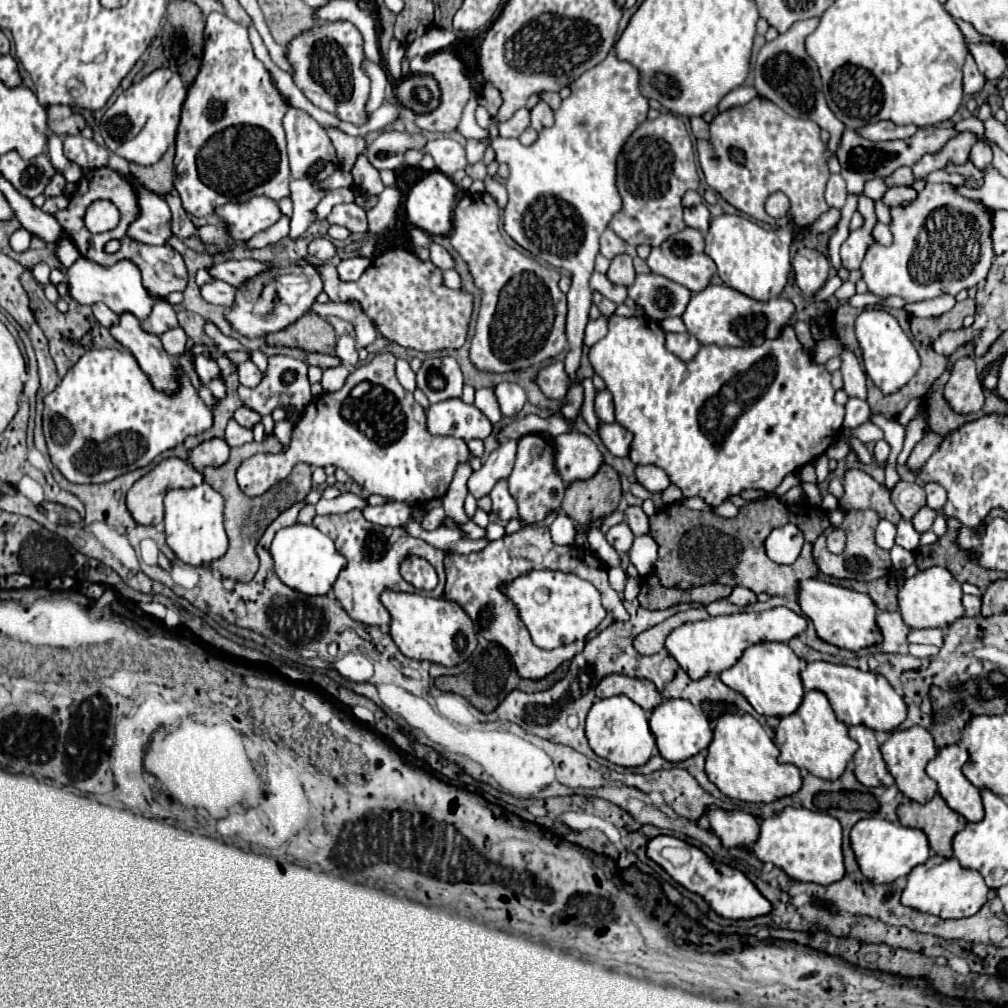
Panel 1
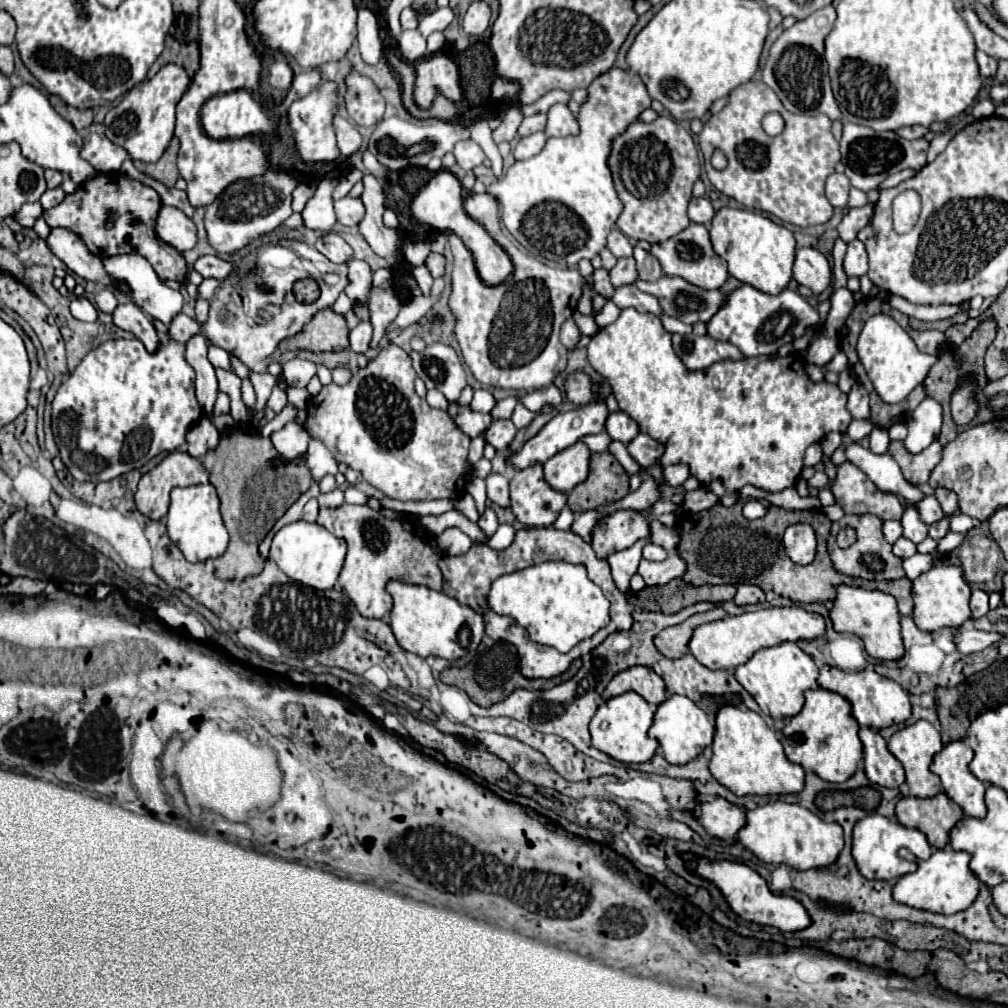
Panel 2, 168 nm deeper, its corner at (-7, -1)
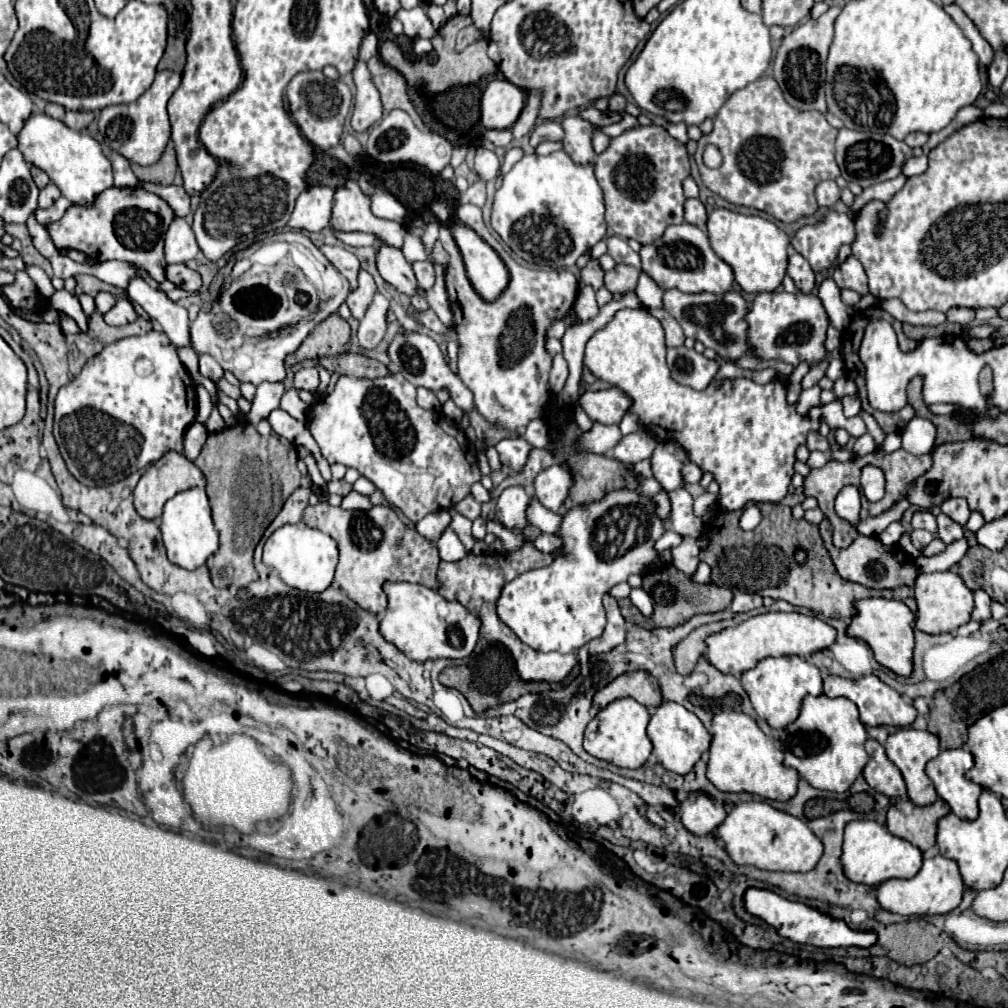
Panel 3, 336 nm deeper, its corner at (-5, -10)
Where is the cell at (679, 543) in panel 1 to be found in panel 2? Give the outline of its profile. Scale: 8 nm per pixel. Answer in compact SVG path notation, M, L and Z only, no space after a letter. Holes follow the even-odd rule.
M740 499L732 507L724 505L714 505L706 511L684 515L678 521L678 531L682 535L678 543L678 553L686 561L686 571L682 575L682 581L690 585L720 585L720 583L730 583L730 585L758 585L762 591L774 591L776 595L788 597L796 603L822 603L822 601L832 601L836 591L834 587L844 583L844 585L856 585L862 589L878 589L882 593L894 595L902 603L902 615L912 615L912 581L908 579L898 579L898 581L866 581L866 579L854 579L848 575L838 573L830 557L826 553L826 539L830 535L830 519L822 511L788 511L782 507L776 507L762 499L762 505L768 509L768 513L756 521L750 521L742 515L742 507L750 499ZM790 523L810 523L812 529L816 531L818 537L818 549L816 549L816 559L810 565L796 565L788 559L782 547L782 535Z

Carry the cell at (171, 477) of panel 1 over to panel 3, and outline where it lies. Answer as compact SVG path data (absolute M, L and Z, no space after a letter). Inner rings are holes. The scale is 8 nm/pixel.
M168 450L158 462L154 462L138 480L136 488L134 488L134 508L142 518L158 518L162 516L162 508L164 502L168 498L172 498L174 494L188 490L188 488L196 488L196 486L204 486L204 474L196 468L194 462L190 462L184 454L180 452L172 452Z

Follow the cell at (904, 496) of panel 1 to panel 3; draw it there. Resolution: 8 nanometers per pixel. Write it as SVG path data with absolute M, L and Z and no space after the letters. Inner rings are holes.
M940 514L936 520L938 520L938 536L946 544L952 544L964 536L964 528L956 524L952 518L948 518L946 514Z

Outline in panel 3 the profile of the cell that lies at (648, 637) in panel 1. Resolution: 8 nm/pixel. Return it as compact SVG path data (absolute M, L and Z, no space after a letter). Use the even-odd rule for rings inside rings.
M722 620L722 622L714 622L714 624L704 624L700 628L696 628L694 632L690 632L676 648L674 648L674 662L676 662L676 668L682 676L690 674L698 662L700 656L704 656L706 652L706 638L710 634L716 634L716 632L722 632L726 628L732 628L736 626L734 620Z

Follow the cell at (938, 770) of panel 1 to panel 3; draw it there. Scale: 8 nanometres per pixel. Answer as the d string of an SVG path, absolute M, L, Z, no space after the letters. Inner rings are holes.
M963 748L942 750L926 764L938 796L946 800L950 810L962 820L978 818L978 796L982 788L964 776L973 765L972 754Z

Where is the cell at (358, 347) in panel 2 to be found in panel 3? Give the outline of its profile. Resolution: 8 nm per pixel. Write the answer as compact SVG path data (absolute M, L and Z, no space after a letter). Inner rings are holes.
M376 292L366 316L360 320L360 328L358 328L358 342L364 350L374 350L380 340L386 334L386 314L390 310L390 302L388 298L384 298L380 292Z

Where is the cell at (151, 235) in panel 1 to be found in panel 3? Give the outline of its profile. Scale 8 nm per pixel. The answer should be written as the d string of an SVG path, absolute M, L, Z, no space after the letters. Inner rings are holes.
M174 218L166 232L166 262L178 264L188 262L198 254L198 244L192 228L184 218Z

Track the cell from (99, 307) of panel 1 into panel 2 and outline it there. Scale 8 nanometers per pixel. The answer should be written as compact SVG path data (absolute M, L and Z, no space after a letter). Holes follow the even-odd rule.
M102 289L98 295L96 295L96 307L104 313L112 313L116 307L118 307L118 297L110 291L110 289Z

